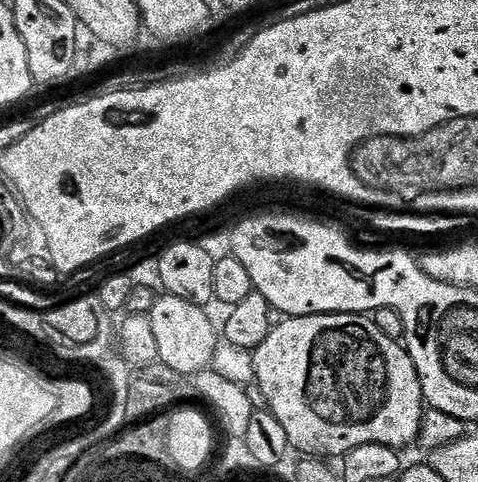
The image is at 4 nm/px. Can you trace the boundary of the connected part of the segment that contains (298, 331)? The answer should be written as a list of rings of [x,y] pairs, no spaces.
[[[324,312],[317,316],[292,316],[280,325],[272,327],[267,338],[261,342],[259,348],[254,349],[255,382],[259,384],[259,390],[266,407],[281,422],[285,430],[285,438],[292,449],[295,448],[307,458],[342,458],[349,450],[357,446],[369,446],[380,444],[396,450],[403,450],[406,444],[414,445],[419,438],[422,426],[422,418],[425,411],[423,387],[419,381],[419,371],[413,366],[413,358],[407,353],[406,347],[400,341],[393,338],[385,338],[381,330],[377,330],[374,319],[367,314],[354,312]]]

